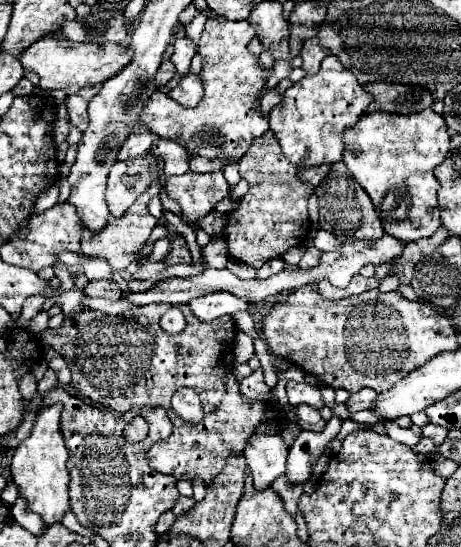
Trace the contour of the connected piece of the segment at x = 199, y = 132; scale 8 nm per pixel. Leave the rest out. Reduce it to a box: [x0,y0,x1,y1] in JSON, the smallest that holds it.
[131,16,271,164]

